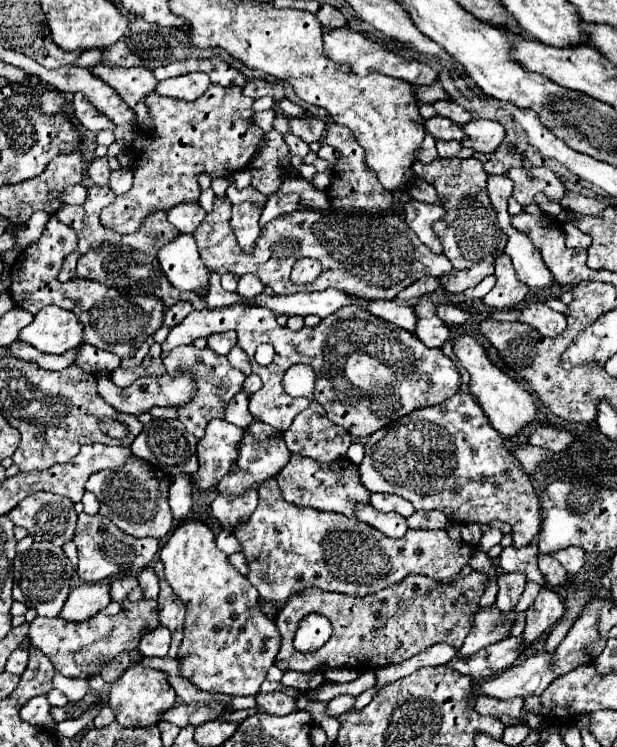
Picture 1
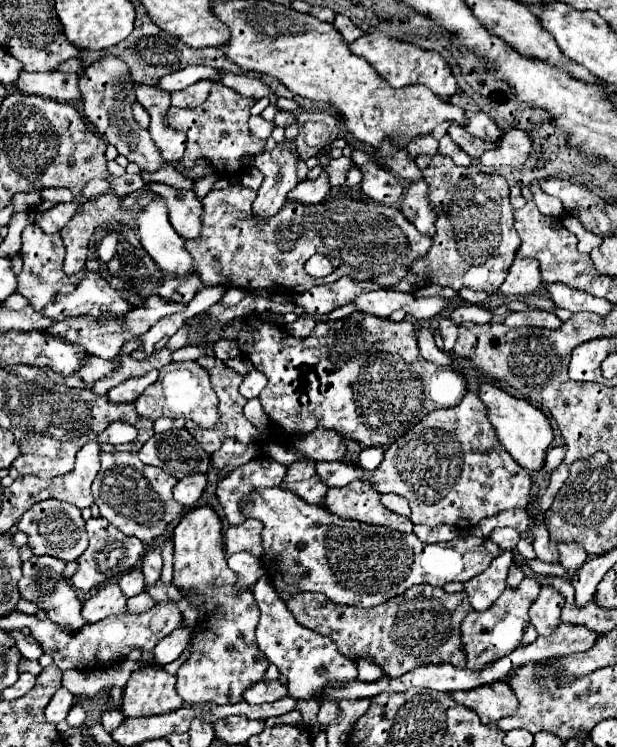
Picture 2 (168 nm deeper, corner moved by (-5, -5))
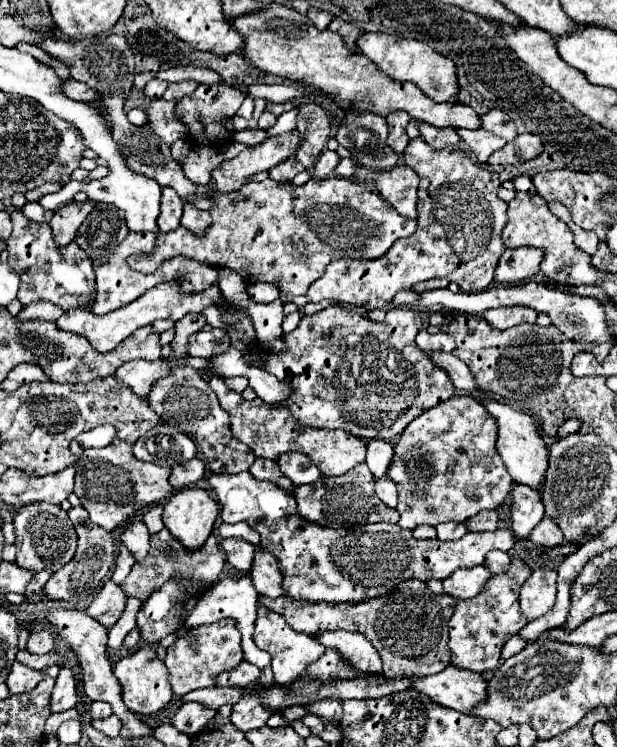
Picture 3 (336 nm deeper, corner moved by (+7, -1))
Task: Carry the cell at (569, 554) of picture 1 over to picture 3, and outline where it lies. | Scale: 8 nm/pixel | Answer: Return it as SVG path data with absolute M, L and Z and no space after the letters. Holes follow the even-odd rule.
M544 515L544 519L532 529L530 541L540 547L556 547L564 541L564 535L562 535L560 527L556 525L556 521L552 521L548 515Z

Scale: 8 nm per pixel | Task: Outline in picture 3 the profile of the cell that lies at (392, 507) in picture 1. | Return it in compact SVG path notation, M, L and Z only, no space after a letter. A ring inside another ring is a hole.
M380 477L376 481L376 495L388 505L388 507L396 507L396 483L392 483L392 479L388 477Z

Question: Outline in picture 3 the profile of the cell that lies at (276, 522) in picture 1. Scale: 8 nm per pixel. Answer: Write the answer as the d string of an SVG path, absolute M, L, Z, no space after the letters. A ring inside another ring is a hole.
M210 473L208 483L220 501L220 519L224 523L246 521L260 533L260 547L274 553L284 573L284 591L292 599L322 603L322 601L352 601L360 603L370 597L380 597L392 591L406 579L446 579L458 567L476 567L484 563L490 549L510 551L516 537L510 529L492 533L466 533L458 541L414 539L412 531L392 523L372 523L350 529L324 529L316 523L304 523L296 511L296 501L290 491L254 479L250 473Z

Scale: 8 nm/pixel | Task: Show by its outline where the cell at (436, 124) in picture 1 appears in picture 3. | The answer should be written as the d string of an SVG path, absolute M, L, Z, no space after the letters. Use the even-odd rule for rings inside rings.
M458 129L460 137L464 139L466 147L470 147L472 151L476 151L476 157L480 163L486 163L488 157L502 149L506 145L504 139L500 139L498 135L486 131L486 129L476 129L476 131L468 131L468 129Z

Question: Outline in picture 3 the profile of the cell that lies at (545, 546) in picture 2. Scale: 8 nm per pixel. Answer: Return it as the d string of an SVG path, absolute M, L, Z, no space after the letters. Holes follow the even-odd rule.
M514 485L512 489L512 531L516 537L528 539L528 531L540 523L544 517L544 505L538 491L532 491L528 485Z

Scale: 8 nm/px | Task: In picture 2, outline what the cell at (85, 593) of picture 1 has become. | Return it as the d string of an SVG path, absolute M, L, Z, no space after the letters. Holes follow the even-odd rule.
M116 583L104 585L96 595L86 599L82 605L82 617L88 623L96 623L110 615L120 615L124 611L126 611L126 597L122 595Z

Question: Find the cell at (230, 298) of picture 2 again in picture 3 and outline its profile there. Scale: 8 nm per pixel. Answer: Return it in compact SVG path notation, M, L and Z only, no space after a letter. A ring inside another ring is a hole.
M168 281L168 283L160 283L158 287L146 291L144 295L140 295L140 299L128 303L126 307L120 307L120 309L110 311L106 315L92 315L90 311L84 311L84 309L72 309L72 311L64 313L56 323L64 331L84 335L92 343L92 347L96 347L96 351L112 351L118 343L122 343L136 329L150 325L156 319L178 321L186 313L200 313L204 309L204 305L214 305L214 301L218 297L220 297L220 289L216 283L212 287L208 287L206 291L200 291L200 293L184 293L180 289L180 281Z

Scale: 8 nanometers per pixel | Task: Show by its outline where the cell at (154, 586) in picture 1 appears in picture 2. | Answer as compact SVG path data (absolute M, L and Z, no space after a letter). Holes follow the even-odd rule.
M152 549L146 553L146 557L142 561L142 573L144 573L146 585L154 585L156 579L160 579L160 571L162 571L160 549Z

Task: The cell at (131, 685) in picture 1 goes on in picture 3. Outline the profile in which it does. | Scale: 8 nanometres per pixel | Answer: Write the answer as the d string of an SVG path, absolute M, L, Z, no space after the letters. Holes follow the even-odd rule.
M150 645L140 647L138 651L130 653L128 657L122 657L116 665L114 665L114 675L118 677L120 685L122 685L122 697L124 697L124 705L136 713L136 715L154 715L160 709L164 709L170 701L172 701L172 687L168 683L168 669L166 665L158 659L156 649Z

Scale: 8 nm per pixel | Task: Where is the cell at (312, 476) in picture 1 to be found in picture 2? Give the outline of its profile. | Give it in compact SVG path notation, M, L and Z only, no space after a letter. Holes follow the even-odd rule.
M312 461L292 463L288 467L288 473L284 477L284 483L280 483L280 487L296 493L306 503L312 503L318 507L324 507L326 491L330 489L316 473L316 465Z

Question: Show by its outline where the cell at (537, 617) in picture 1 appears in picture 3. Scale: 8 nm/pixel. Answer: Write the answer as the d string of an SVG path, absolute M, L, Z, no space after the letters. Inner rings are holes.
M534 569L520 591L520 607L528 621L544 615L556 601L556 569Z

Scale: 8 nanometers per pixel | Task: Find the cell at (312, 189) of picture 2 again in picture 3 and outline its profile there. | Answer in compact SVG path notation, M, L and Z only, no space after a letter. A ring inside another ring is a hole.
M326 149L326 151L318 157L318 161L316 161L314 169L312 169L312 175L314 175L314 177L318 177L318 179L330 177L330 175L334 173L334 169L336 169L336 165L338 165L338 163L340 163L340 155L338 155L336 151Z

